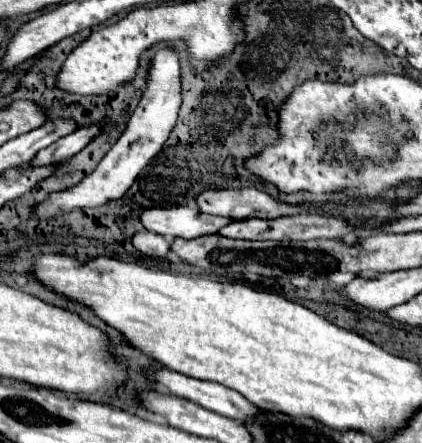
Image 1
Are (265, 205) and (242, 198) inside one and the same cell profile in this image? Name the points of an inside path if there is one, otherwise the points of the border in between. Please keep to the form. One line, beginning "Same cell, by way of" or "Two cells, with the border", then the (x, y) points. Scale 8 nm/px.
Same cell, by way of (254, 203)

